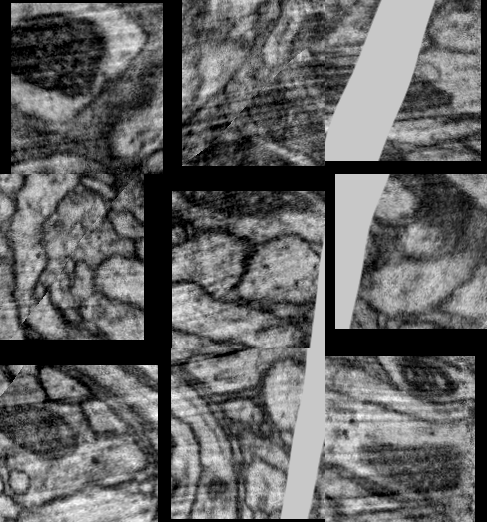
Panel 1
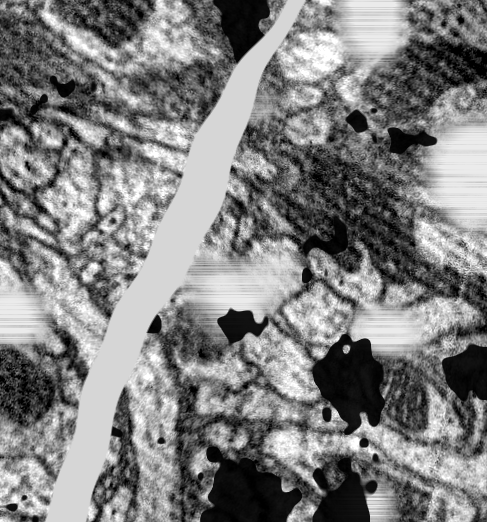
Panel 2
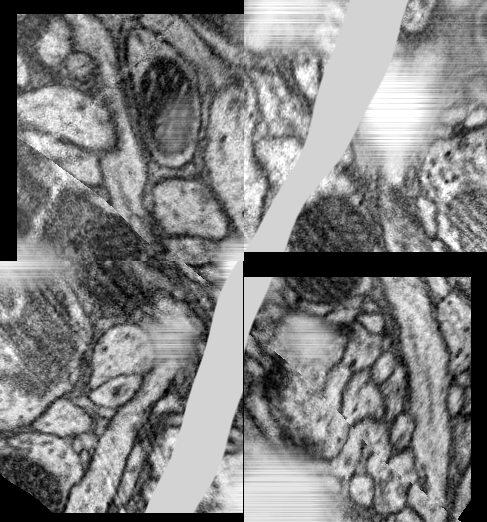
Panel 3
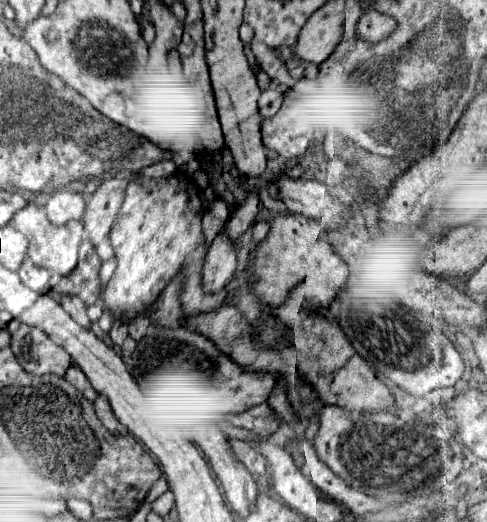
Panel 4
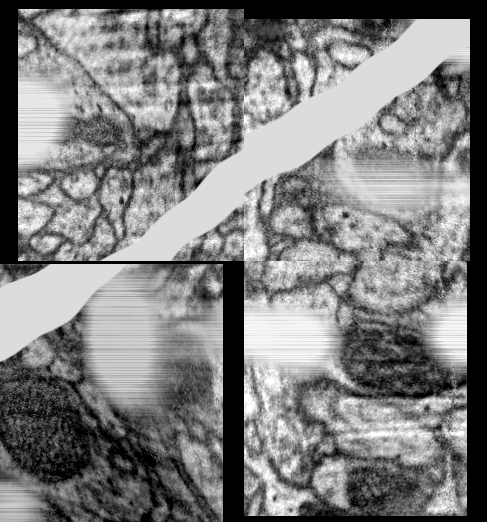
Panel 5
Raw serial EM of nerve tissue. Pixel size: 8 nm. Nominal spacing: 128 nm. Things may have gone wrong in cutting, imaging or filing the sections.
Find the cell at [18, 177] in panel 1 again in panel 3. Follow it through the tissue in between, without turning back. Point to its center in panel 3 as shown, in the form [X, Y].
[361, 488]

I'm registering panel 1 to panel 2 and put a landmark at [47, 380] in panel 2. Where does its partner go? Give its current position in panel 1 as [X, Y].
[71, 417]

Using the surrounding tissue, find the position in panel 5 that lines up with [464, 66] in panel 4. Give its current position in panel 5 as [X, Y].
[435, 137]

